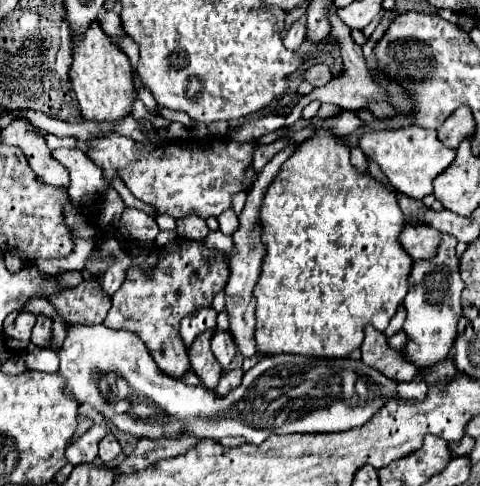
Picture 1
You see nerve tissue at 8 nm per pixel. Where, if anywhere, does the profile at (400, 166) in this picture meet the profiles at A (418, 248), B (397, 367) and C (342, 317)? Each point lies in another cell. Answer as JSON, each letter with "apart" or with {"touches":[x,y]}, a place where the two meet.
{"A":"apart","B":"apart","C":{"touches":[391,187]}}

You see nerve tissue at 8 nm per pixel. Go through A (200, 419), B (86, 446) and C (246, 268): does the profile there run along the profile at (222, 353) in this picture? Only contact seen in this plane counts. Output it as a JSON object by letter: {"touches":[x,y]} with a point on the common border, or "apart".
{"A":"apart","B":"apart","C":{"touches":[232,339]}}

